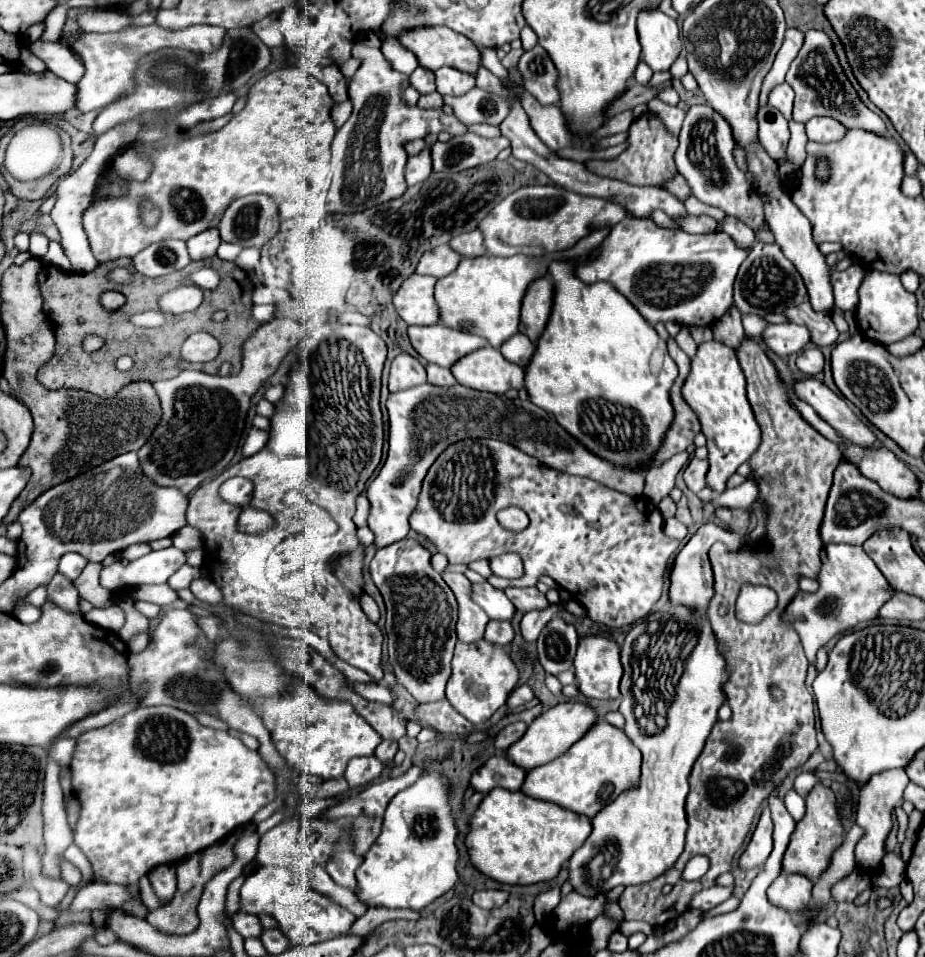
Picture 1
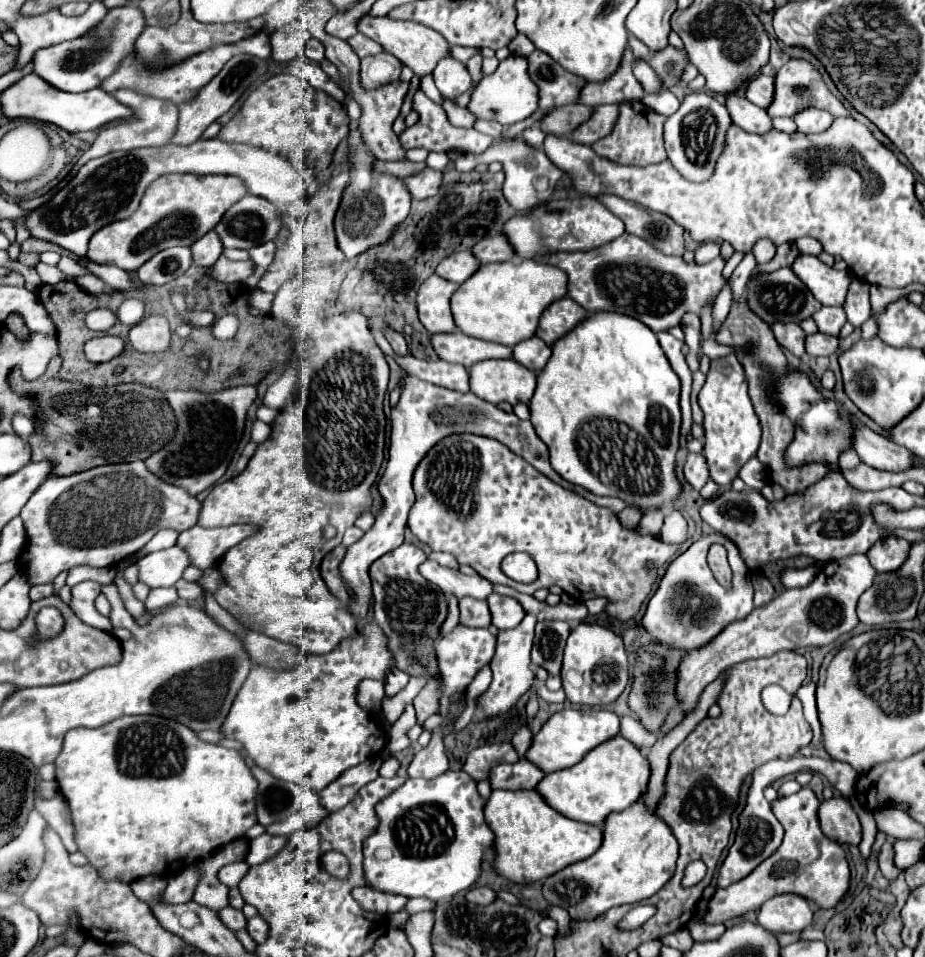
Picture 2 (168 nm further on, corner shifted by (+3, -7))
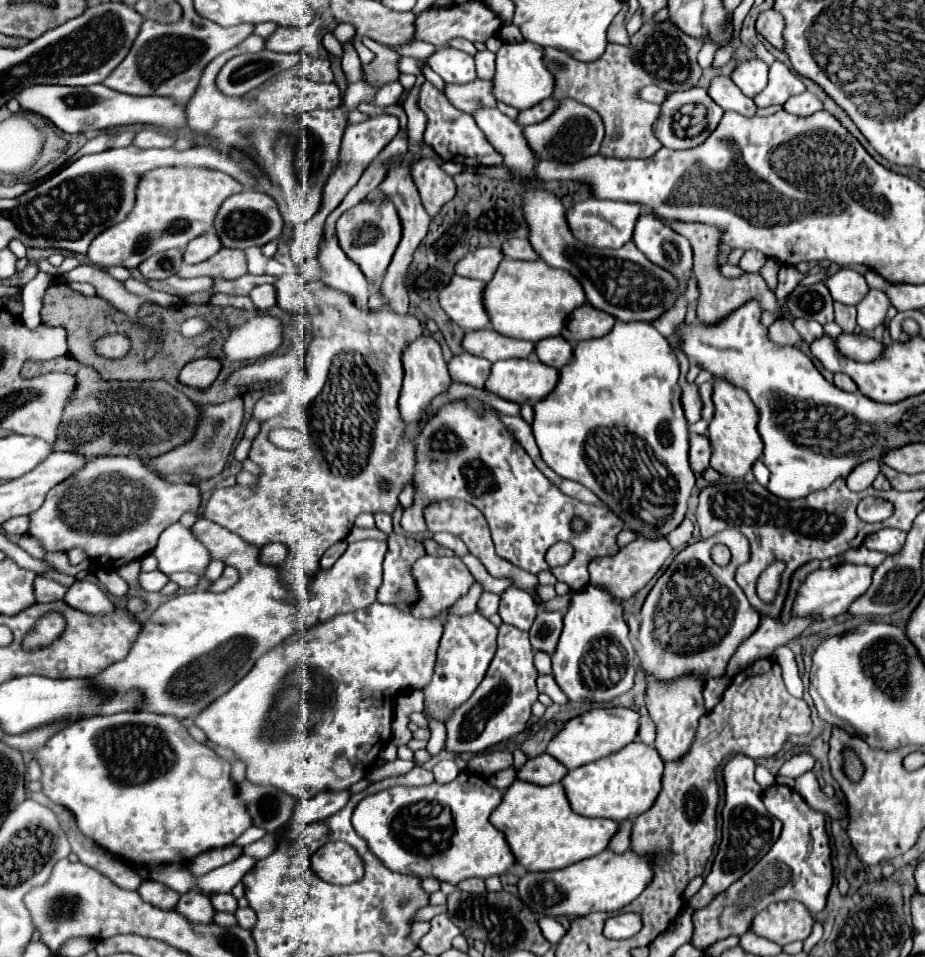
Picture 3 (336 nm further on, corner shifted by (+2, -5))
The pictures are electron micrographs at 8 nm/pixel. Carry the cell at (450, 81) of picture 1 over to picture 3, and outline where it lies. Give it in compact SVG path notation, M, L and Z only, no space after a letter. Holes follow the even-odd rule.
M439 48L427 64L431 70L435 70L447 84L469 84L475 76L475 64L473 56L455 50L455 48Z

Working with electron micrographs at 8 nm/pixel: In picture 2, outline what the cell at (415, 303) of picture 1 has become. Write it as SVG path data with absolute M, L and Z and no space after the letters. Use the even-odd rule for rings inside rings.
M440 276L428 278L424 286L418 290L418 314L420 322L430 332L454 332L458 330L452 310L450 310L450 298L460 286L454 282L448 282Z

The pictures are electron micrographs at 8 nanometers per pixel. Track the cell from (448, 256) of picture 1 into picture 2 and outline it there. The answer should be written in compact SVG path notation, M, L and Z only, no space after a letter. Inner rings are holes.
M462 250L442 260L436 268L436 274L440 274L442 278L448 278L450 282L464 284L480 266L482 266L480 260L470 250Z

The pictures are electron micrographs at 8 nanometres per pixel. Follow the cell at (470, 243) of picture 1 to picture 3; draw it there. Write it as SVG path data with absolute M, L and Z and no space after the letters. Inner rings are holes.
M527 238L505 240L501 244L501 252L505 258L513 258L513 260L539 260L539 256L535 254L535 250L531 248Z

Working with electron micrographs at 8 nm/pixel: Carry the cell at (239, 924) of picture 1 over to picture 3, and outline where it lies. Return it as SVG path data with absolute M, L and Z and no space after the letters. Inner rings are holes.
M217 894L211 898L211 904L215 910L219 912L229 912L233 914L237 910L237 900L231 896L231 894Z

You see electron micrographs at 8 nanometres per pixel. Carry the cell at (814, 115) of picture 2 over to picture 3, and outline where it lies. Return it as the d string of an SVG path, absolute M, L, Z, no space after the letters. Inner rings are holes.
M803 92L799 96L793 96L785 106L783 106L789 114L795 114L795 116L811 116L813 112L819 112L823 110L823 102L811 94L811 92Z

